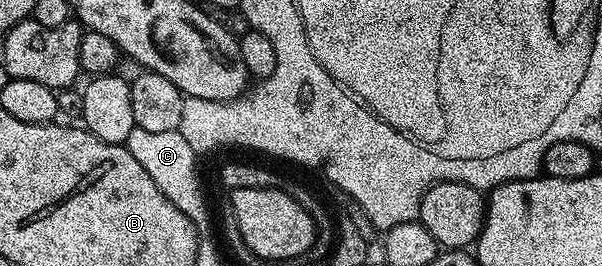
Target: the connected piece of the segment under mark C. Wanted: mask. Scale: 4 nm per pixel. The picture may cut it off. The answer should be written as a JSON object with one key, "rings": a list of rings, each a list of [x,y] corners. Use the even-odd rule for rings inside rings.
{"rings":[[[134,127],[124,145],[136,161],[140,161],[140,165],[148,170],[149,176],[156,182],[160,191],[192,221],[197,229],[198,243],[210,243],[210,247],[220,247],[212,232],[210,213],[198,175],[195,155],[197,152],[194,145],[185,140],[182,132],[179,130],[149,132],[146,129]]]}

